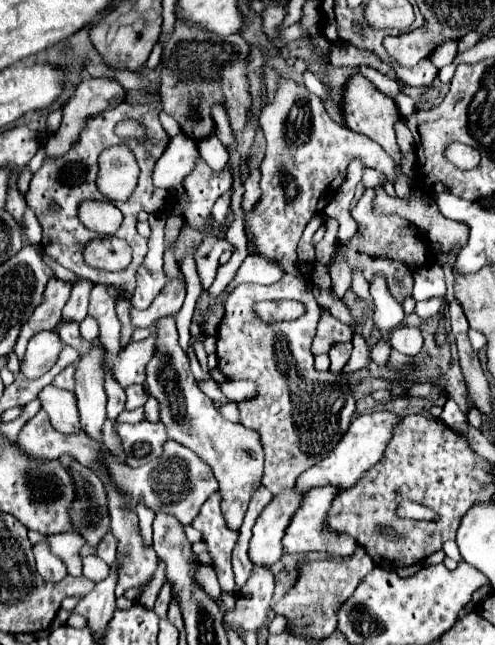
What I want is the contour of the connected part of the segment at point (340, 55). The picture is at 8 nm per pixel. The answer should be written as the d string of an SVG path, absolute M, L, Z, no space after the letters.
M333 43L331 45L329 63L333 67L359 67L359 65L369 65L369 67L375 67L377 71L385 73L385 75L389 75L393 71L393 67L389 63L383 63L375 53L365 51L365 49L351 47L347 43Z

